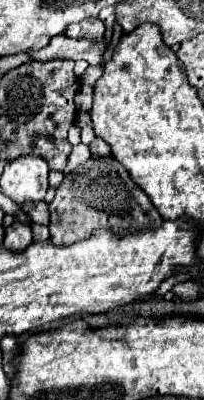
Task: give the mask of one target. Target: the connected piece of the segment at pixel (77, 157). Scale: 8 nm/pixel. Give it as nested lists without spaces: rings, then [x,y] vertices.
[[[78,144],[78,146],[74,146],[72,148],[72,154],[68,156],[68,164],[66,164],[66,170],[64,170],[64,174],[68,176],[72,170],[76,170],[82,162],[86,162],[90,158],[90,150],[88,150],[88,146],[84,146],[84,144]]]

